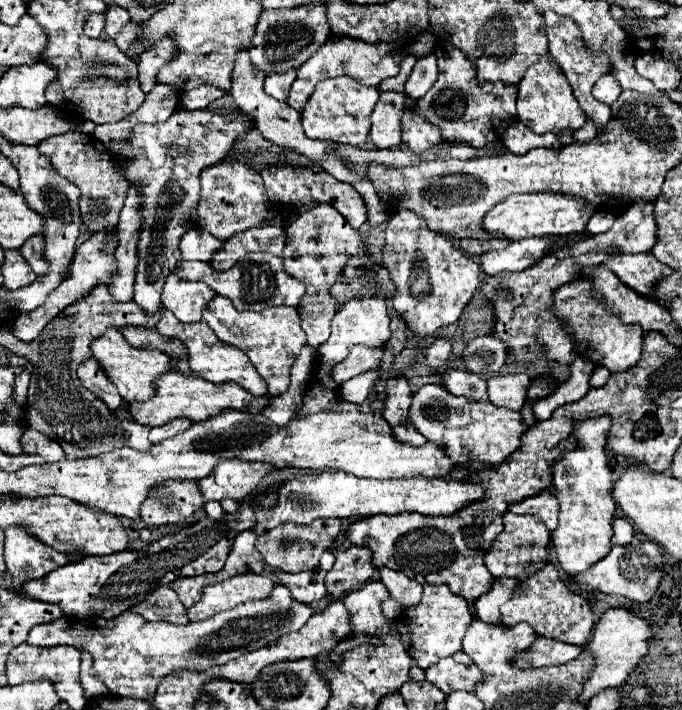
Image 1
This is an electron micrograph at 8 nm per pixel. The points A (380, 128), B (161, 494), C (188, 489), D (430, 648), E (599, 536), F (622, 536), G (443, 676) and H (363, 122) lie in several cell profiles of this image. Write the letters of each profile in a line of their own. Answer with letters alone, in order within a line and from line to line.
A
B C
D
E
F
G
H

